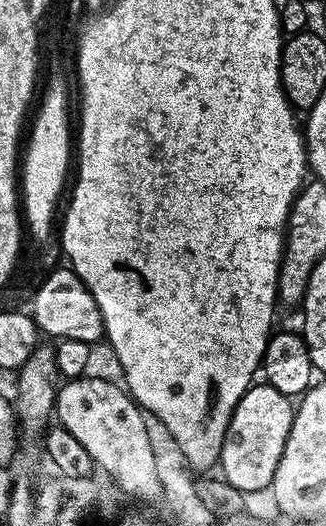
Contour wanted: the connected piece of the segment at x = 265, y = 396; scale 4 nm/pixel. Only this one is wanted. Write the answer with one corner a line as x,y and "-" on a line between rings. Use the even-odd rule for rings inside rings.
266,382
252,383
233,410
225,442
221,446
218,467
223,468
222,479
248,494
259,492
262,488
263,491
270,489
285,450
285,442
289,438
289,430
293,426
295,409
292,397
281,393
273,385

